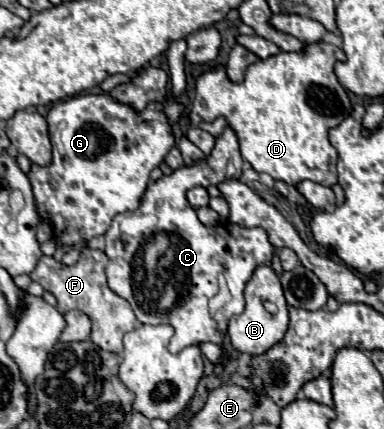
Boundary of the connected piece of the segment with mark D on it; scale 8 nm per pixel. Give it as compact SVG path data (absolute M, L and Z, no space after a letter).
M314 43L306 53L284 53L256 61L242 83L232 83L224 67L204 73L196 81L196 97L188 109L192 125L226 117L238 133L240 153L258 173L268 173L288 185L308 179L326 187L336 183L338 153L328 141L328 131L352 113L348 91L334 75L334 63L344 59L336 45Z

